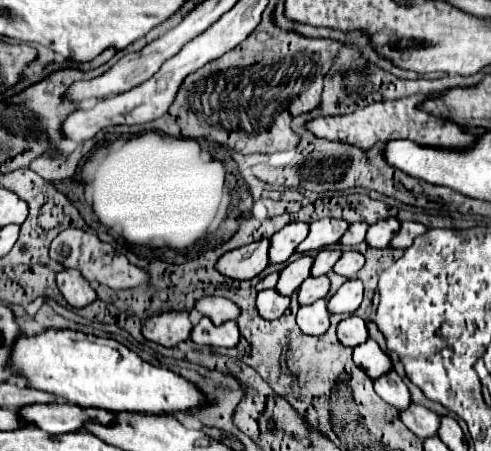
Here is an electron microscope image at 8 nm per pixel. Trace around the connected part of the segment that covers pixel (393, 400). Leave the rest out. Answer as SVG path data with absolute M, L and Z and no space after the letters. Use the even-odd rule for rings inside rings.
M390 371L388 375L382 375L380 379L374 381L374 389L376 393L392 407L396 407L398 411L406 411L406 407L410 407L412 397L408 387L404 385L404 381L398 377L396 371Z

